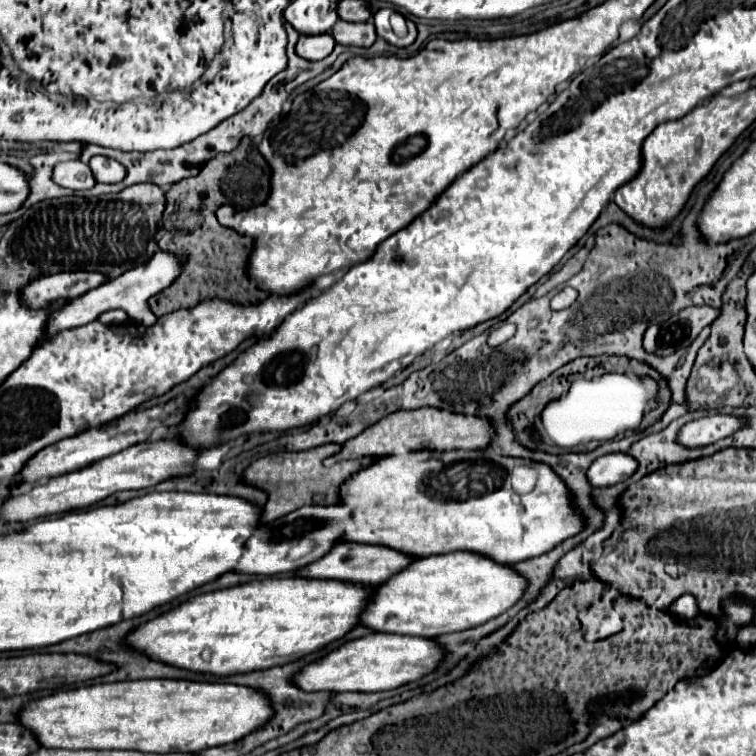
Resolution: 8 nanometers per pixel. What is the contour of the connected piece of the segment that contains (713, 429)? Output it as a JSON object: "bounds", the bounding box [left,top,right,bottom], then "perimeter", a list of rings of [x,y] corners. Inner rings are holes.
{"bounds":[677,415,745,447],"perimeter":[[[713,415],[703,417],[691,423],[685,423],[681,427],[681,433],[677,433],[677,441],[683,447],[707,447],[723,437],[733,435],[745,421],[731,417],[731,415]]]}

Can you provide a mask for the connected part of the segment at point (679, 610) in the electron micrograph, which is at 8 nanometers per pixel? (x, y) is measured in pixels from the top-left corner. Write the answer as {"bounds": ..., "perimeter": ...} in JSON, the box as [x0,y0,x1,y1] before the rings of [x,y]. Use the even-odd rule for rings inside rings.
{"bounds":[671,595,699,619],"perimeter":[[[681,595],[677,599],[677,603],[671,605],[671,611],[675,615],[681,615],[681,619],[693,619],[699,613],[699,607],[697,607],[697,601],[693,595]]]}

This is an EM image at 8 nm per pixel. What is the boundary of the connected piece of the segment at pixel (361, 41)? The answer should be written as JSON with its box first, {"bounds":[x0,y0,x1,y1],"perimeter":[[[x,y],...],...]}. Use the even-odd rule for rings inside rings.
{"bounds":[331,19,377,47],"perimeter":[[[339,19],[333,29],[331,35],[337,43],[341,45],[353,45],[353,47],[371,47],[377,39],[375,35],[375,27],[371,21],[365,23],[349,23]]]}

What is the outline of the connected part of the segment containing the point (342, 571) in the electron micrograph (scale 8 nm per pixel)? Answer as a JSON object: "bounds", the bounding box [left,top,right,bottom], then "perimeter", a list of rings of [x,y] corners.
{"bounds":[295,543,411,585],"perimeter":[[[339,543],[333,547],[333,551],[329,551],[329,555],[309,563],[307,567],[297,569],[295,575],[303,577],[303,579],[337,579],[337,581],[345,581],[345,583],[357,583],[357,585],[381,585],[393,573],[407,567],[407,563],[411,563],[409,555],[403,555],[389,547]]]}

